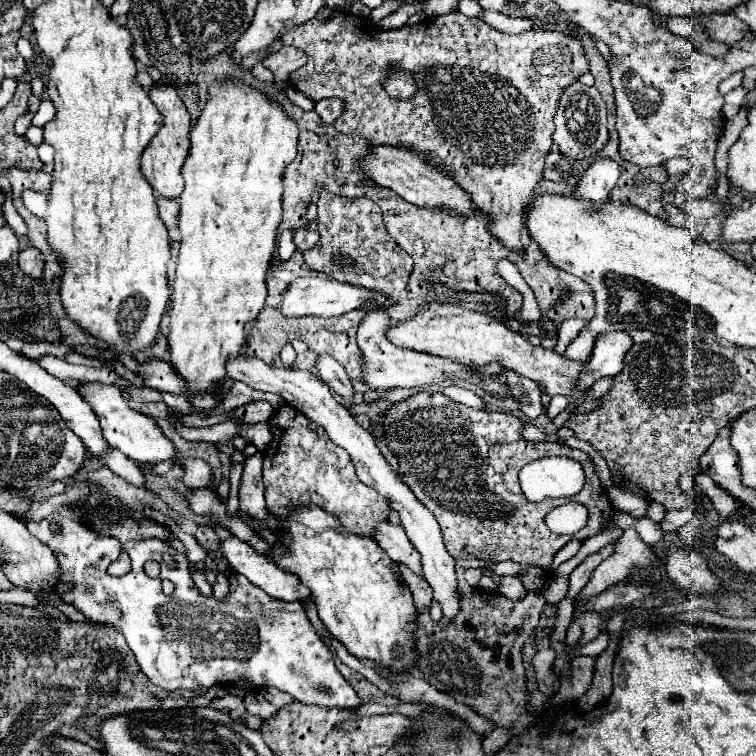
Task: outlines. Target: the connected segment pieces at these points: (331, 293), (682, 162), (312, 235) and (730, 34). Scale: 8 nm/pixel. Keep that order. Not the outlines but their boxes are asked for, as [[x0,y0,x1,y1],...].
[[278,276,382,318],[664,158,690,176],[292,226,318,250],[702,14,750,46]]

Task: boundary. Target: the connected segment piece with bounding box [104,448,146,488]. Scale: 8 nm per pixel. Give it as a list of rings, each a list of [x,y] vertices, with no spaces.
[[[112,448],[110,456],[104,460],[104,464],[106,464],[114,474],[118,474],[118,476],[122,476],[126,482],[130,482],[132,486],[136,486],[136,488],[144,488],[144,486],[146,486],[146,478],[144,478],[144,474],[142,474],[142,470],[140,470],[128,456],[124,456],[122,452],[118,452],[118,450]]]

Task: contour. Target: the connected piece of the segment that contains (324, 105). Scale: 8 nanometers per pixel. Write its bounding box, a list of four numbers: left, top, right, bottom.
[314,98,344,124]

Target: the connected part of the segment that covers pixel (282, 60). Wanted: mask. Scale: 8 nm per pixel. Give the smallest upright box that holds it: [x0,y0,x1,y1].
[262,46,306,88]

